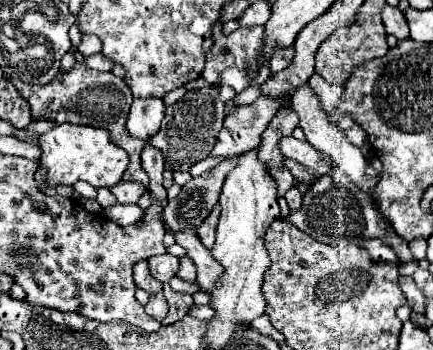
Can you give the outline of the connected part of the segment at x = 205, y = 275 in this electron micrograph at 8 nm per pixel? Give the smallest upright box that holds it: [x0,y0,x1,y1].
[174,231,224,295]

